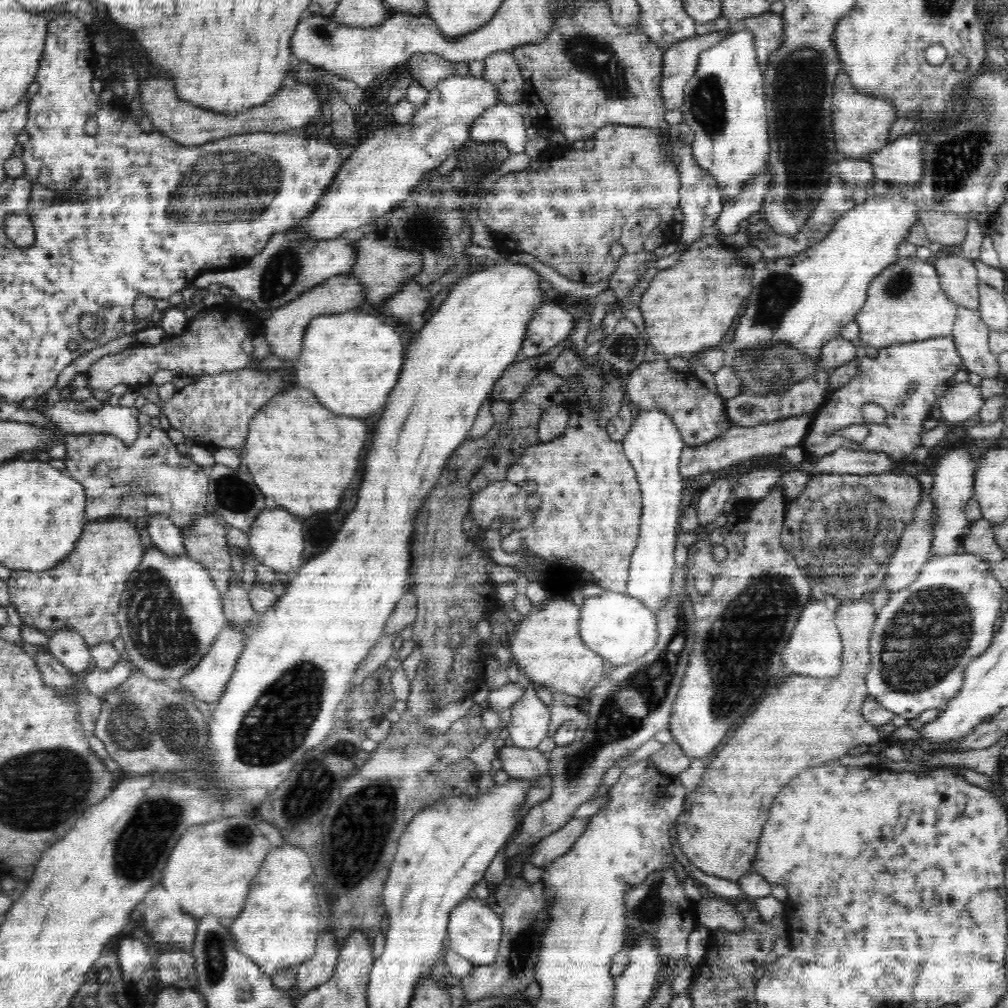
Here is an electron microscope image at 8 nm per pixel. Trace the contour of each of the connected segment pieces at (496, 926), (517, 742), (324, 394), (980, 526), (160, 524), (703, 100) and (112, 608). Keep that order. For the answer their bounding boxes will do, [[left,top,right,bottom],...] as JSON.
[[447,899,503,966],[507,684,551,748],[294,312,404,416],[960,519,1006,564],[145,514,186,556],[681,28,771,200],[7,520,144,649]]

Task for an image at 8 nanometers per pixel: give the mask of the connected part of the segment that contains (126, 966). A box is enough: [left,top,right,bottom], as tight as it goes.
[117,936,152,986]

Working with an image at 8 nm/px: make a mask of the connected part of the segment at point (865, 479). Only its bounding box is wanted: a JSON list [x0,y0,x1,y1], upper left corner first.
[781,467,922,602]

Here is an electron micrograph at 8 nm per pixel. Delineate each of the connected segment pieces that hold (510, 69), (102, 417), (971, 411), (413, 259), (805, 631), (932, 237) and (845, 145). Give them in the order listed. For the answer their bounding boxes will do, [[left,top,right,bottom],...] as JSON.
[[483,51,529,105],[38,395,141,444],[938,381,985,424],[350,233,422,304],[782,600,843,678],[919,211,968,246],[832,69,898,159]]

